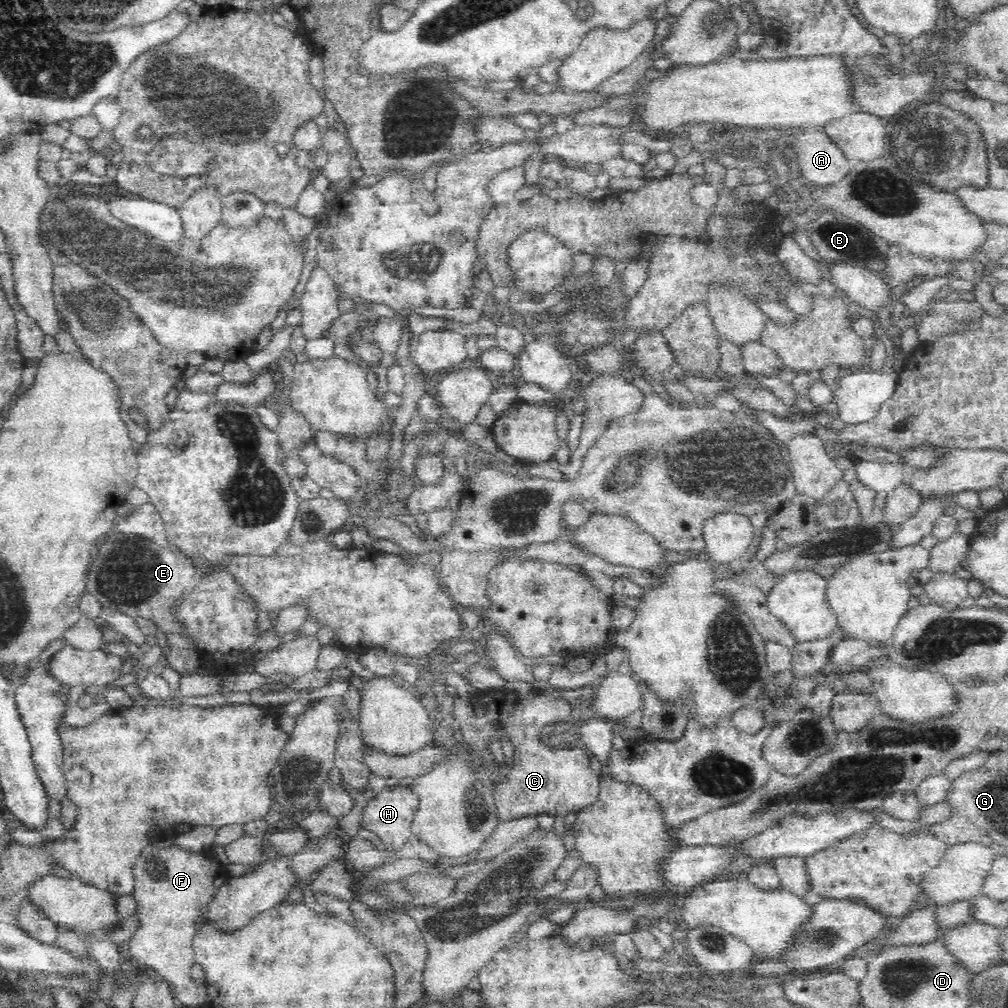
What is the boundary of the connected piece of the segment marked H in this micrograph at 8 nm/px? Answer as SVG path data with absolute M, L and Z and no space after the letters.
M409 786L385 787L362 810L363 828L377 834L387 850L399 851L409 841L417 798Z

